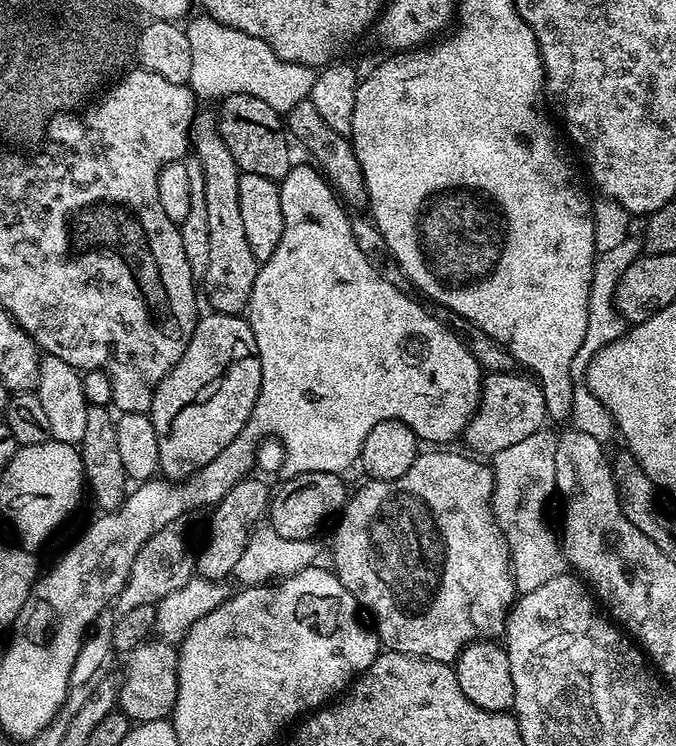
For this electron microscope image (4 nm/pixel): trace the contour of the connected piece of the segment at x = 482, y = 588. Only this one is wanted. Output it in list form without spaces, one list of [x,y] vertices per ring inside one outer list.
[[[452,450],[421,451],[416,457],[414,466],[402,474],[402,478],[393,480],[369,479],[360,489],[353,491],[342,515],[335,521],[336,533],[332,536],[332,564],[336,577],[350,590],[350,594],[365,613],[372,615],[371,623],[385,649],[411,656],[425,656],[428,660],[452,664],[460,657],[460,651],[473,640],[491,640],[505,635],[509,611],[517,599],[518,589],[512,573],[512,562],[509,560],[507,542],[501,536],[499,526],[492,515],[492,491],[495,490],[495,474],[483,459],[475,455],[463,456]]]

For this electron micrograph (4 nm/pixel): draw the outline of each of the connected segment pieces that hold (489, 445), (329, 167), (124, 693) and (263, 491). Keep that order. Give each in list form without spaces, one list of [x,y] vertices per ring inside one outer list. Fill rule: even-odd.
[[[520,370],[489,372],[483,377],[480,404],[472,420],[464,427],[462,440],[473,448],[469,448],[473,453],[492,458],[496,452],[517,445],[530,434],[543,429],[547,420],[546,398],[540,389],[539,380]]]
[[[311,98],[300,101],[286,114],[286,128],[289,135],[301,144],[313,156],[315,167],[321,171],[333,189],[337,192],[341,201],[347,207],[364,208],[367,205],[368,191],[365,188],[365,176],[362,174],[361,163],[358,162],[351,139],[348,136],[338,134],[336,130],[326,125],[318,108]]]
[[[149,638],[137,646],[127,657],[128,669],[124,681],[118,684],[118,708],[125,712],[129,721],[145,724],[166,720],[172,715],[172,707],[178,698],[178,664],[180,653],[177,645],[159,638]]]
[[[245,478],[238,482],[211,509],[212,517],[208,520],[208,541],[205,542],[204,549],[198,552],[194,560],[195,571],[201,577],[227,581],[236,571],[238,558],[242,558],[242,550],[246,548],[246,542],[253,528],[261,523],[262,517],[267,513],[270,488],[267,488],[262,481],[252,479]]]

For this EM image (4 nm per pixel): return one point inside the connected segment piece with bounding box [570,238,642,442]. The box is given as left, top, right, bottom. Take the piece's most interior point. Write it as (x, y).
(604, 324)

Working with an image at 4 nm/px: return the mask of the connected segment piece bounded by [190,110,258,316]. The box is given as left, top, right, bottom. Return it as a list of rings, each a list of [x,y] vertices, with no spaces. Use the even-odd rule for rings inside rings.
[[[204,110],[197,111],[192,120],[190,148],[195,159],[202,166],[202,176],[206,186],[207,225],[209,226],[210,256],[209,264],[202,277],[202,292],[208,295],[209,309],[227,316],[243,313],[248,299],[254,290],[254,278],[258,262],[251,252],[242,223],[242,213],[238,207],[238,178],[241,170],[234,162],[234,154],[226,150],[218,120]]]

